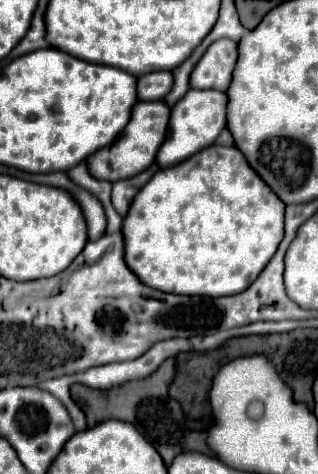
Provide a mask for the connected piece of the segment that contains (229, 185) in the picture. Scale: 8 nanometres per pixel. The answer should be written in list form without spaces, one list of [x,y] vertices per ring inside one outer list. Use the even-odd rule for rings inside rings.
[[[211,145],[183,163],[159,169],[137,193],[123,221],[125,259],[149,287],[179,295],[233,295],[259,277],[283,239],[283,227],[285,203],[247,165],[243,153],[237,147]]]

